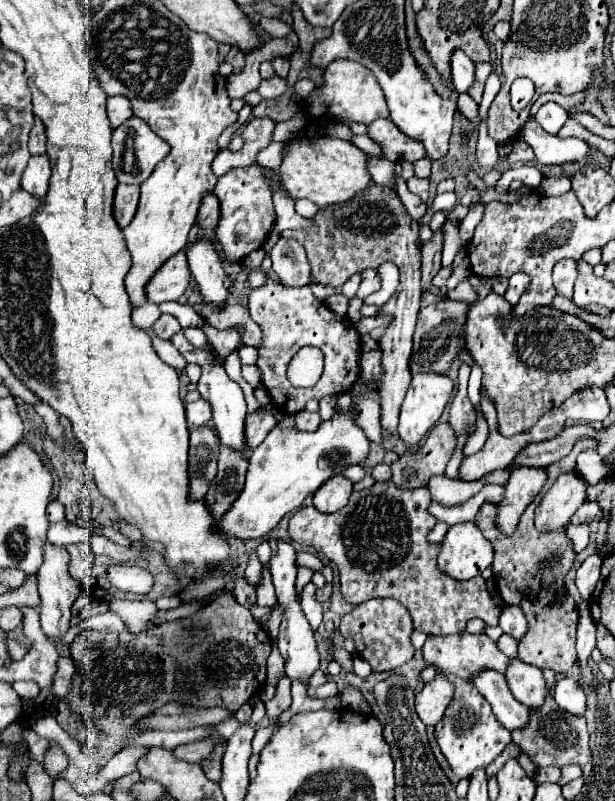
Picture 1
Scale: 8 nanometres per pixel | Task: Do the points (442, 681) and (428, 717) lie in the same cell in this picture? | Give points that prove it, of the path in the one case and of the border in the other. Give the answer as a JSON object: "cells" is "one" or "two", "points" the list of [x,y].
{"cells":"one","points":[[433,699]]}

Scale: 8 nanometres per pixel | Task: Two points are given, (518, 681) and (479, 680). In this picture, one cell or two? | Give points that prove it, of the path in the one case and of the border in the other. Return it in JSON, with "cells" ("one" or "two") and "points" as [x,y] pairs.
{"cells":"two","points":[[504,673],[514,698],[522,702],[523,705],[526,705],[527,709],[531,711]]}

